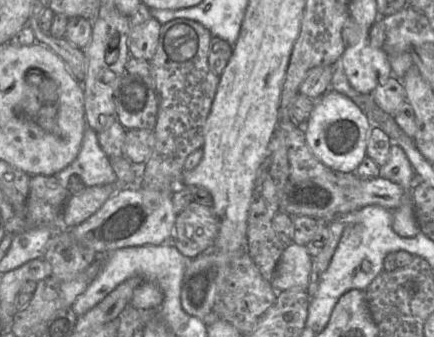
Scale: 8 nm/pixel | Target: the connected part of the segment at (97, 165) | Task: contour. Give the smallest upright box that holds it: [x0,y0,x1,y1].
[54,125,118,187]

